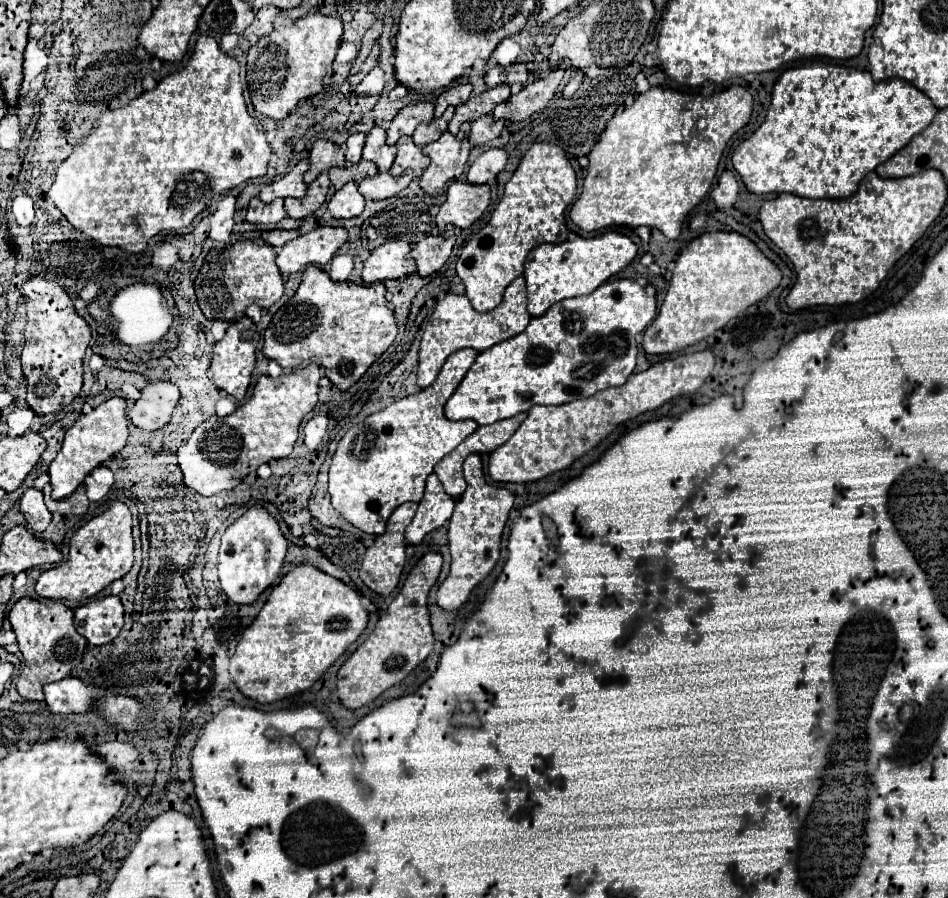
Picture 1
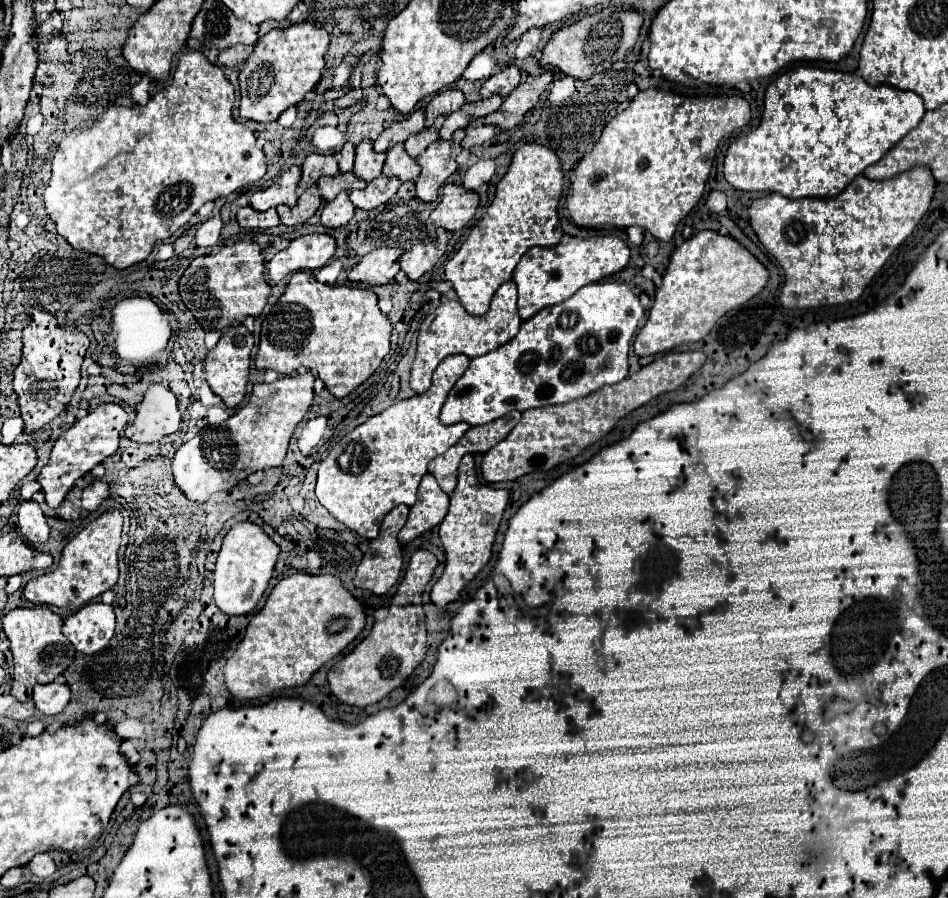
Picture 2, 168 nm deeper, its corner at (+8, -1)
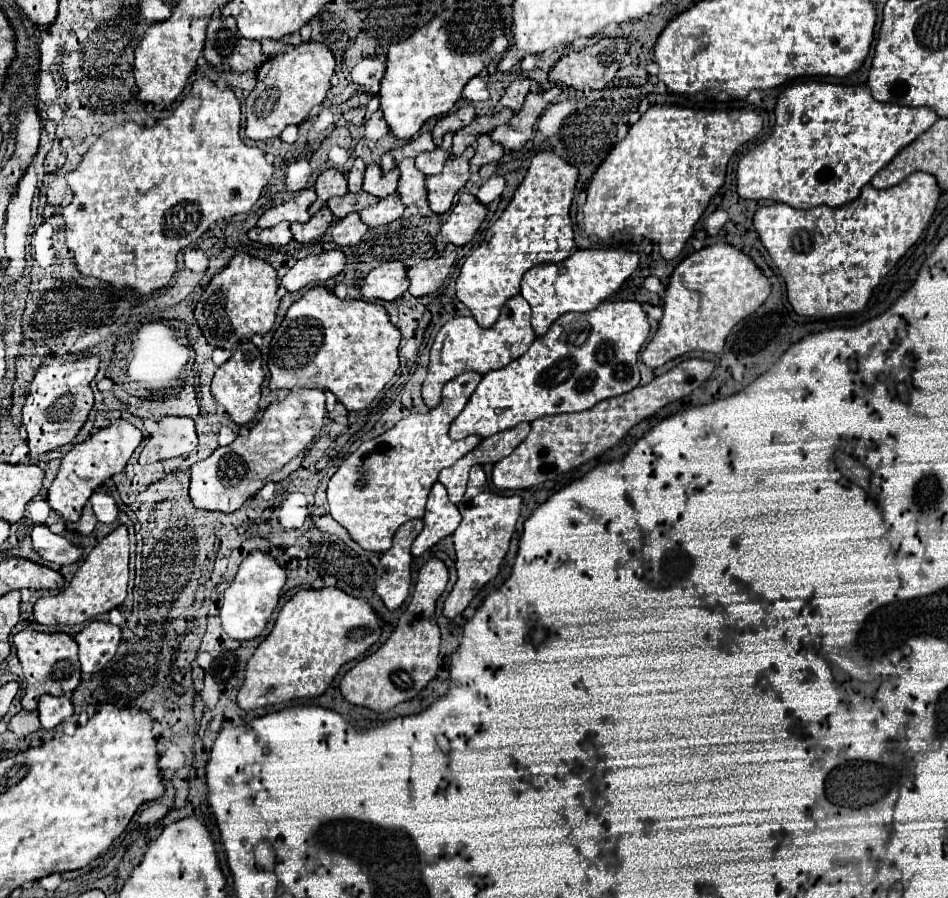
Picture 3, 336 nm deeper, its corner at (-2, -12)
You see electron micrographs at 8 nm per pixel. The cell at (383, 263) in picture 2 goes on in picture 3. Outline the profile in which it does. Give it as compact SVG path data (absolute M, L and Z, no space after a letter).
M386 262L374 268L364 284L362 294L366 300L396 300L410 288L410 280L406 276L406 266L398 262Z

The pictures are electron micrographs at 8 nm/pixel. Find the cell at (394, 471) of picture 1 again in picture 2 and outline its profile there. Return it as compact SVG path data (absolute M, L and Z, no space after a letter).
M464 355L446 357L436 367L432 387L426 393L404 399L370 417L332 447L330 455L318 467L316 483L316 497L332 513L332 517L360 537L374 539L384 515L392 507L400 503L416 503L418 483L422 475L426 475L428 463L448 451L470 429L468 423L456 423L448 427L438 419L448 391L462 377L468 363L470 359Z

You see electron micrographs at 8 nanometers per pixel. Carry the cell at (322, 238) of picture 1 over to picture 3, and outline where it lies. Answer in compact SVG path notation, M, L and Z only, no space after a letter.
M330 250L322 254L312 254L296 262L296 266L282 278L282 286L288 292L298 292L316 282L326 282L328 278L344 270L346 258L340 250Z

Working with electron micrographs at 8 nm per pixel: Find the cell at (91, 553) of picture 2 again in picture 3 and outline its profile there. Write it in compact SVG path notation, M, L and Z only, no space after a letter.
M118 526L112 534L108 534L82 562L80 570L74 574L68 588L64 588L56 596L44 596L34 604L34 618L38 624L56 628L56 626L76 626L92 620L112 608L118 608L126 598L128 584L128 530L126 526Z

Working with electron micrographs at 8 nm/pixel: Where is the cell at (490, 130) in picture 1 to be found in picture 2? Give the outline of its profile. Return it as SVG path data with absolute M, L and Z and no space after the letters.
M474 119L466 127L466 137L462 139L462 147L470 149L470 147L476 147L476 145L484 145L484 143L492 141L494 135L496 135L496 127L484 125L482 119Z

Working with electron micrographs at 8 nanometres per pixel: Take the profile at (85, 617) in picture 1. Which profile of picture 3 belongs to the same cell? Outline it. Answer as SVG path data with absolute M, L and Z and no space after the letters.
M90 622L74 636L78 644L78 658L82 672L94 674L102 670L116 654L120 642L120 628L110 622Z

